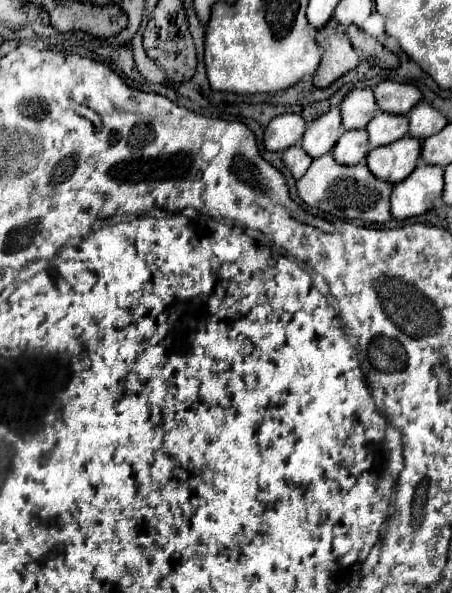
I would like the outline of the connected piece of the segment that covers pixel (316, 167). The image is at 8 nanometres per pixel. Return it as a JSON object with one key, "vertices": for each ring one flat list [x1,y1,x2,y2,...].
{"vertices":[[331,154,315,158,305,176,297,182,299,198,315,206,323,212,329,212,341,220,351,220,351,222,367,222,367,224,385,224,391,220,389,212,389,196,391,196,391,184,385,180,375,178,367,164,359,166,341,166,335,162]]}

